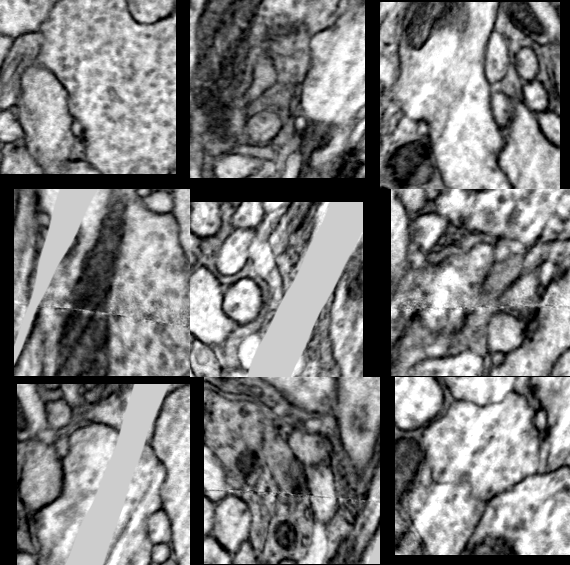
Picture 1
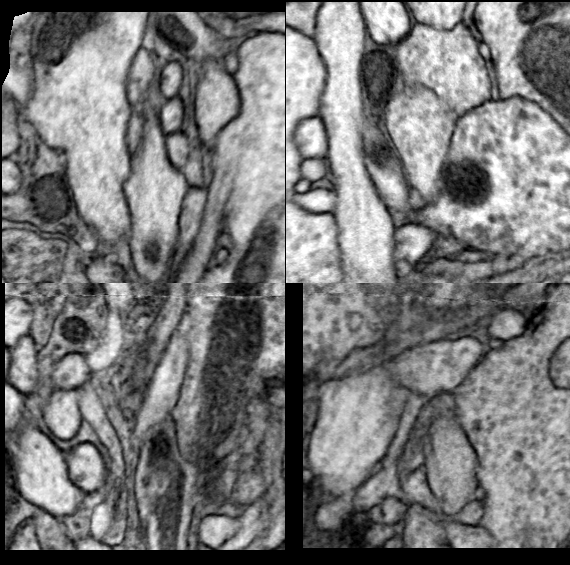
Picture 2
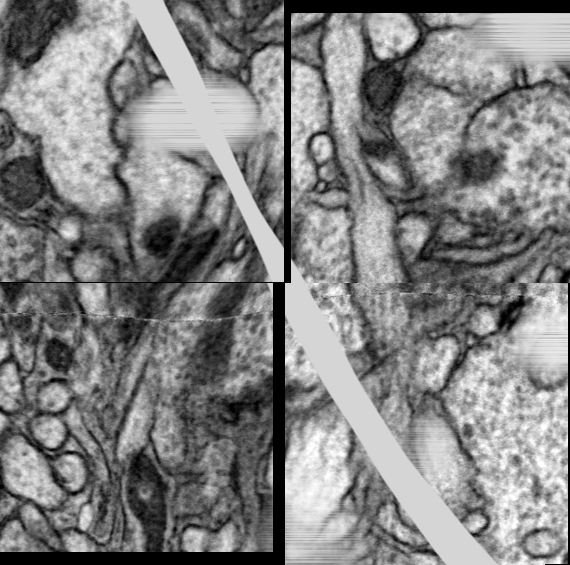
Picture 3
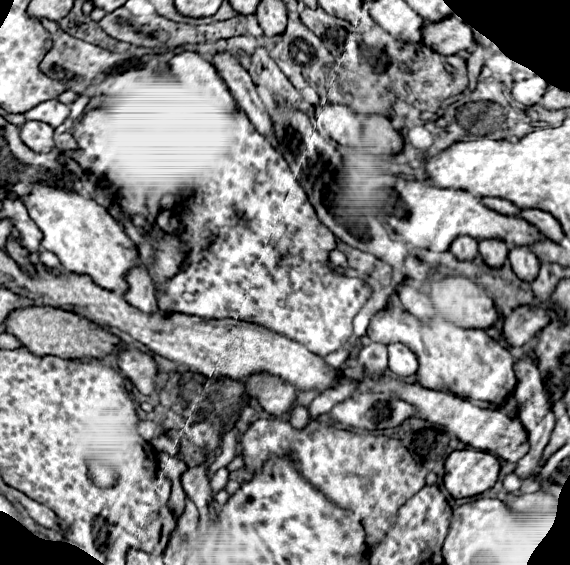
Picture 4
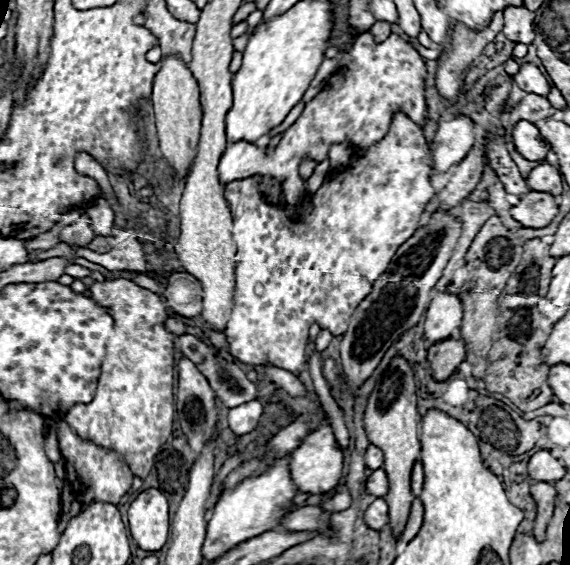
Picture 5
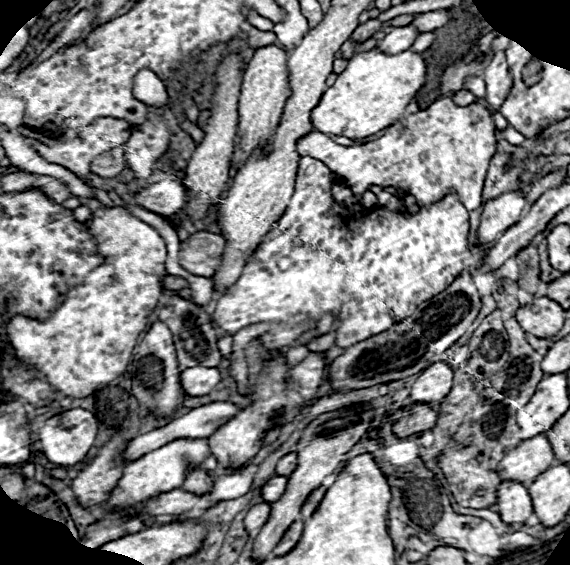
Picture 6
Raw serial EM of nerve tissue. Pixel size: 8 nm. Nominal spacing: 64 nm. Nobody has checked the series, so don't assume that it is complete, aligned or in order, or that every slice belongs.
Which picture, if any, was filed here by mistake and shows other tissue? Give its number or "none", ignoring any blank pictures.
none

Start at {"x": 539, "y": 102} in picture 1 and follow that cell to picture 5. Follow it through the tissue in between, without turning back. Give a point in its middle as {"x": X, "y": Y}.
{"x": 376, "y": 485}

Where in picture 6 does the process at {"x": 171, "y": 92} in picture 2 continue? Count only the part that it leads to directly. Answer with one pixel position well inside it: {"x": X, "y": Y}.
{"x": 256, "y": 516}

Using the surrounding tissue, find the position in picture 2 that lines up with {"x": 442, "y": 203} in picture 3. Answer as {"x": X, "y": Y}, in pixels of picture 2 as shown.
{"x": 436, "y": 217}

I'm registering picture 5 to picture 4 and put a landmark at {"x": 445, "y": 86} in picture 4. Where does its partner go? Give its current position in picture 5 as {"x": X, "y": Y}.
{"x": 515, "y": 393}

